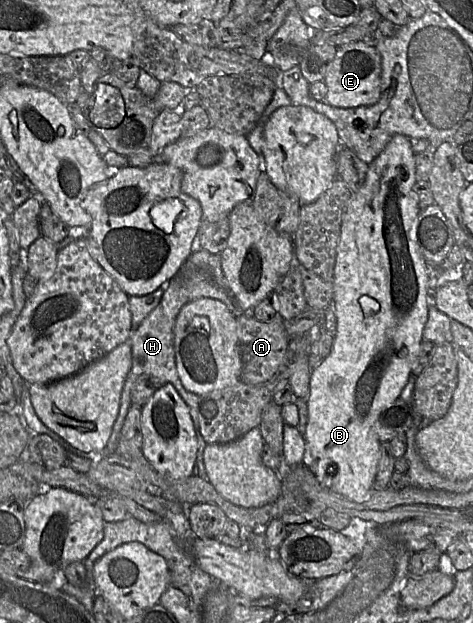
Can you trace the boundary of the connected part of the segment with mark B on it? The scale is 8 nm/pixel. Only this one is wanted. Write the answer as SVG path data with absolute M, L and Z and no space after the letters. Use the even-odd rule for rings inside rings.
M397 134L386 145L379 156L368 165L365 181L361 188L352 194L352 198L343 216L340 239L337 246L336 264L333 277L333 308L337 319L337 330L329 355L311 370L309 393L307 396L307 424L304 434L305 453L303 465L305 465L316 477L317 481L325 488L344 496L353 502L361 502L373 487L378 460L380 456L380 440L375 431L375 422L380 412L390 406L399 398L403 387L406 385L411 371L417 365L419 357L422 333L428 319L428 306L433 300L431 289L428 288L429 266L427 266L416 241L417 218L420 212L418 197L413 187L415 178L415 153L412 150L411 140L407 136ZM328 468L334 469L333 478L329 476Z

